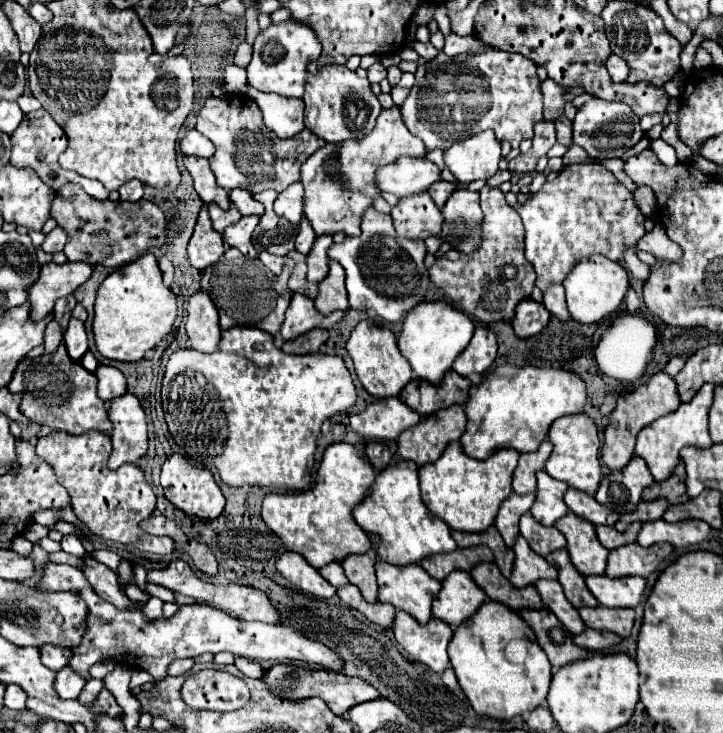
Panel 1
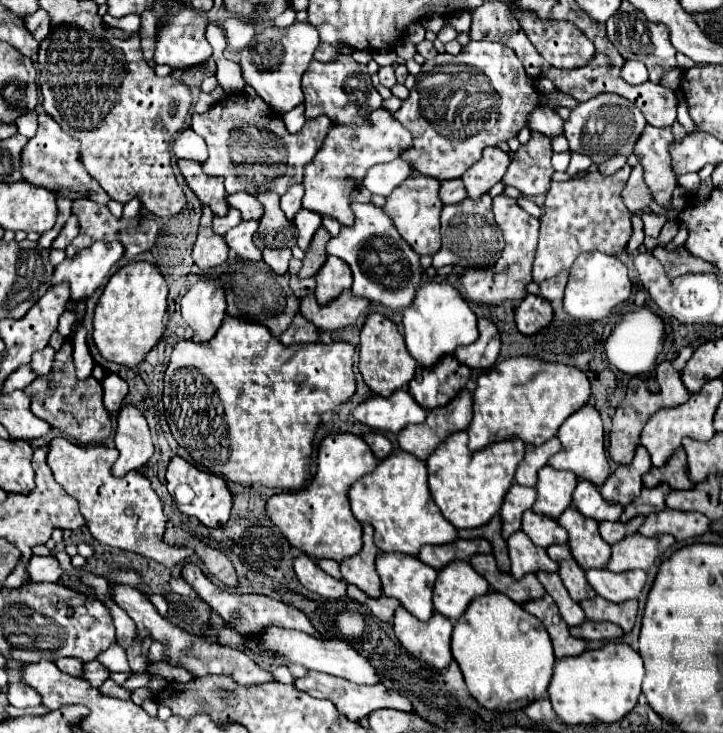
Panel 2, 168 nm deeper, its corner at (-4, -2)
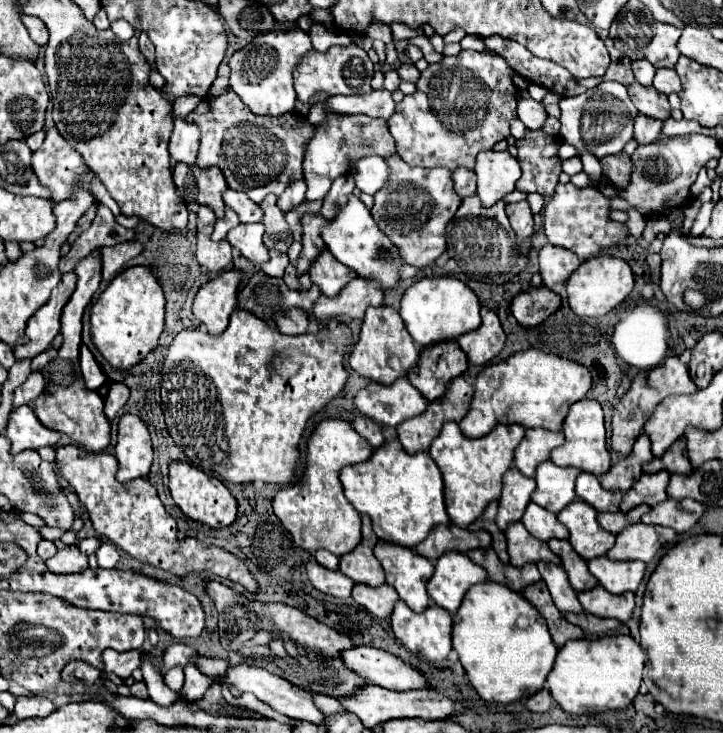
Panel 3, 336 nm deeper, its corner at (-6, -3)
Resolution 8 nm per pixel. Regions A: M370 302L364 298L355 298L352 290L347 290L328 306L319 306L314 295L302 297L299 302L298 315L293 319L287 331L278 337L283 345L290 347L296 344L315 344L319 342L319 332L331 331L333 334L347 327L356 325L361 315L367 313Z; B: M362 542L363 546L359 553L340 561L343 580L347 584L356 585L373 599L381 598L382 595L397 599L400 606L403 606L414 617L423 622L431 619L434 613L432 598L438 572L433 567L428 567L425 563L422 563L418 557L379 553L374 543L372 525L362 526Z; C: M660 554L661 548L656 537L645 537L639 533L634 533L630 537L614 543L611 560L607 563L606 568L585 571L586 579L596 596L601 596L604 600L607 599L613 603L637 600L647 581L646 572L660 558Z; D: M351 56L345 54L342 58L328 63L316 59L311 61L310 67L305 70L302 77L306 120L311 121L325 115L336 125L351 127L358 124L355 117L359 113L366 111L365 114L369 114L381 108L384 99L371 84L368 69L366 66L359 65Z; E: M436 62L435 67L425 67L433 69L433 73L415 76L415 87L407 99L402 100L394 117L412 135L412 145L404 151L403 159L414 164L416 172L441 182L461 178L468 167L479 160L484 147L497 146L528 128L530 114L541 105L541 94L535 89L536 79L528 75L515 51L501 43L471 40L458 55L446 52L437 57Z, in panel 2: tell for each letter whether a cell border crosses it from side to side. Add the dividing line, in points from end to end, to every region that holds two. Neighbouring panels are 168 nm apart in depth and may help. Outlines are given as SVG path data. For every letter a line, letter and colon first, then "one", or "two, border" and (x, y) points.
A: two, border (298, 315), (300, 314), (320, 330)
B: two, border (378, 552), (374, 564), (381, 583), (382, 594)
C: two, border (606, 567), (615, 573), (623, 573), (626, 570), (633, 569), (642, 569), (645, 572)
D: one
E: one

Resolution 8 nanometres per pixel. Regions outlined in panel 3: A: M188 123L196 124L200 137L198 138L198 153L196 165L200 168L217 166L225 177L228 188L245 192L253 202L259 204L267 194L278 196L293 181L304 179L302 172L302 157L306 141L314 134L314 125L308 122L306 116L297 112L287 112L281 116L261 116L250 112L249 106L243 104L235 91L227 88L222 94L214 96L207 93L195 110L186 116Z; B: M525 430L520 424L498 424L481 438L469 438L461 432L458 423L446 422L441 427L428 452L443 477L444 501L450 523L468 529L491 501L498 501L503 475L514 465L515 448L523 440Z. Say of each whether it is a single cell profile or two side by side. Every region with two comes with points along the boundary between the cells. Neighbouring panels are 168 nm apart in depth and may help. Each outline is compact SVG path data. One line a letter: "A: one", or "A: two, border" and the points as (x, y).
A: one
B: one

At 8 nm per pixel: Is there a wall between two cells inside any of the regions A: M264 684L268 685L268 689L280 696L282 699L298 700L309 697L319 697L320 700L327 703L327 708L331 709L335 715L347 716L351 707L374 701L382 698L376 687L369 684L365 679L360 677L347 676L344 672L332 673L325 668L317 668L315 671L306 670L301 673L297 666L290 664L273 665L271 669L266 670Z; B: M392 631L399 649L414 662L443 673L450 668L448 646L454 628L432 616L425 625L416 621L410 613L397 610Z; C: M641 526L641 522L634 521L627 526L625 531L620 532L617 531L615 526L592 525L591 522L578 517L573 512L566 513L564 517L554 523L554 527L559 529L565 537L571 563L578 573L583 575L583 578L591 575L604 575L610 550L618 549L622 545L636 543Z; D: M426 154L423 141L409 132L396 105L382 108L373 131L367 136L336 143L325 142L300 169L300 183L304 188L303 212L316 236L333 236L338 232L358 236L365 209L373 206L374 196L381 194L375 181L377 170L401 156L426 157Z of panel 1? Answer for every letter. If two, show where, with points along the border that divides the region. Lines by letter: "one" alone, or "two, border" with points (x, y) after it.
A: one
B: one
C: two, border (596, 526), (596, 537), (606, 548), (610, 549)
D: one

